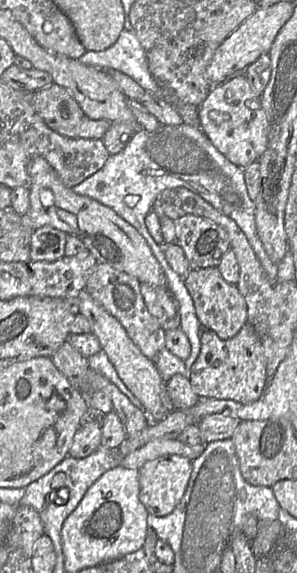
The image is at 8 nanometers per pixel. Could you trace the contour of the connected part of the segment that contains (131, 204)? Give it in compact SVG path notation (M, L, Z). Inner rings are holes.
M185 123L174 126L161 124L154 131L147 131L140 127L120 153L110 155L100 170L72 188L75 193L88 196L113 209L143 236L151 248L165 274L166 287L178 305L179 328L186 334L190 342L190 355L184 361L188 376L191 366L200 353L200 322L193 300L184 284L184 278L179 276L168 264L163 245L156 243L145 225L145 217L152 210L158 195L169 188L185 188L192 191L215 209L233 219L246 235L271 282L277 282L279 264L270 260L258 236L255 203L248 195L244 170L230 162L214 147L200 128Z

